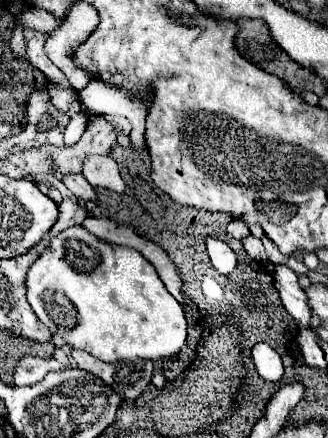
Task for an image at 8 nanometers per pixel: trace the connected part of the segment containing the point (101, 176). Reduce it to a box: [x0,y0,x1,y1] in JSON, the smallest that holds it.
[82,155,124,193]

